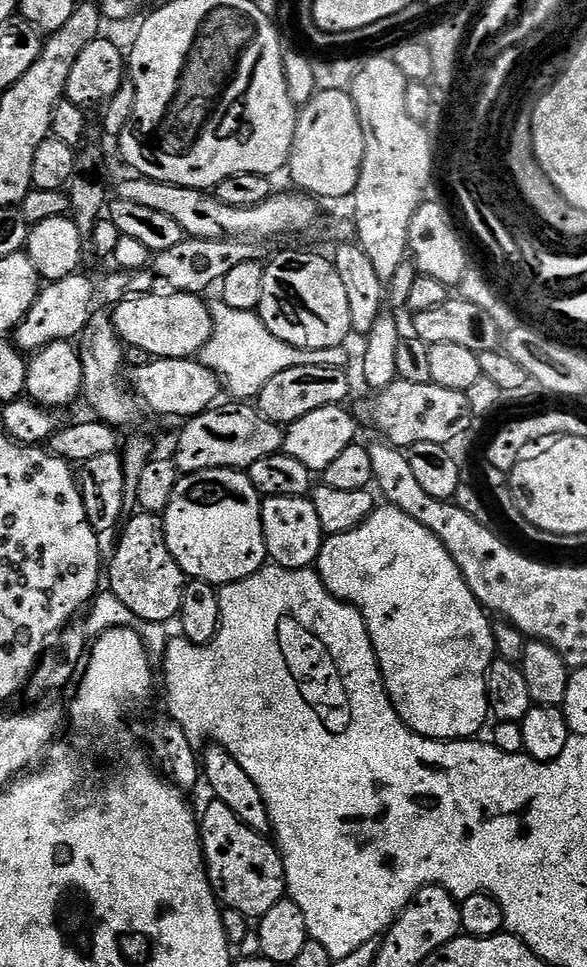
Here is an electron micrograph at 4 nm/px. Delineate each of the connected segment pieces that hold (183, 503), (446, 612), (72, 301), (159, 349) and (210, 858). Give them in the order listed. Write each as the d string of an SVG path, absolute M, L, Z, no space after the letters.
M215 468L181 475L172 491L170 506L166 506L162 515L166 546L170 546L170 554L184 571L185 577L223 586L238 582L265 567L268 551L262 534L261 503L260 491L254 486L254 482L250 482L247 471Z
M377 506L354 530L327 537L314 568L330 594L353 604L362 614L380 664L384 689L404 725L431 740L479 737L484 723L486 728L490 720L486 678L496 656L493 621L466 586L462 570L458 570L439 538L422 522L414 522L410 514L391 506Z
M77 274L61 280L49 280L41 287L34 306L30 306L26 318L22 318L14 333L14 343L21 352L25 354L41 352L46 346L59 340L72 342L82 336L98 308L96 284L90 277L84 275Z
M169 291L168 296L129 296L115 305L112 324L121 341L146 350L153 358L192 358L211 338L212 320L208 305L199 295Z
M215 798L209 799L209 804L204 808L204 816L199 817L200 841L204 847L204 864L208 868L208 881L212 884L212 891L216 893L224 908L238 910L243 916L259 918L270 910L278 901L285 899L284 863L280 857L280 849L265 833L250 830L226 802Z

